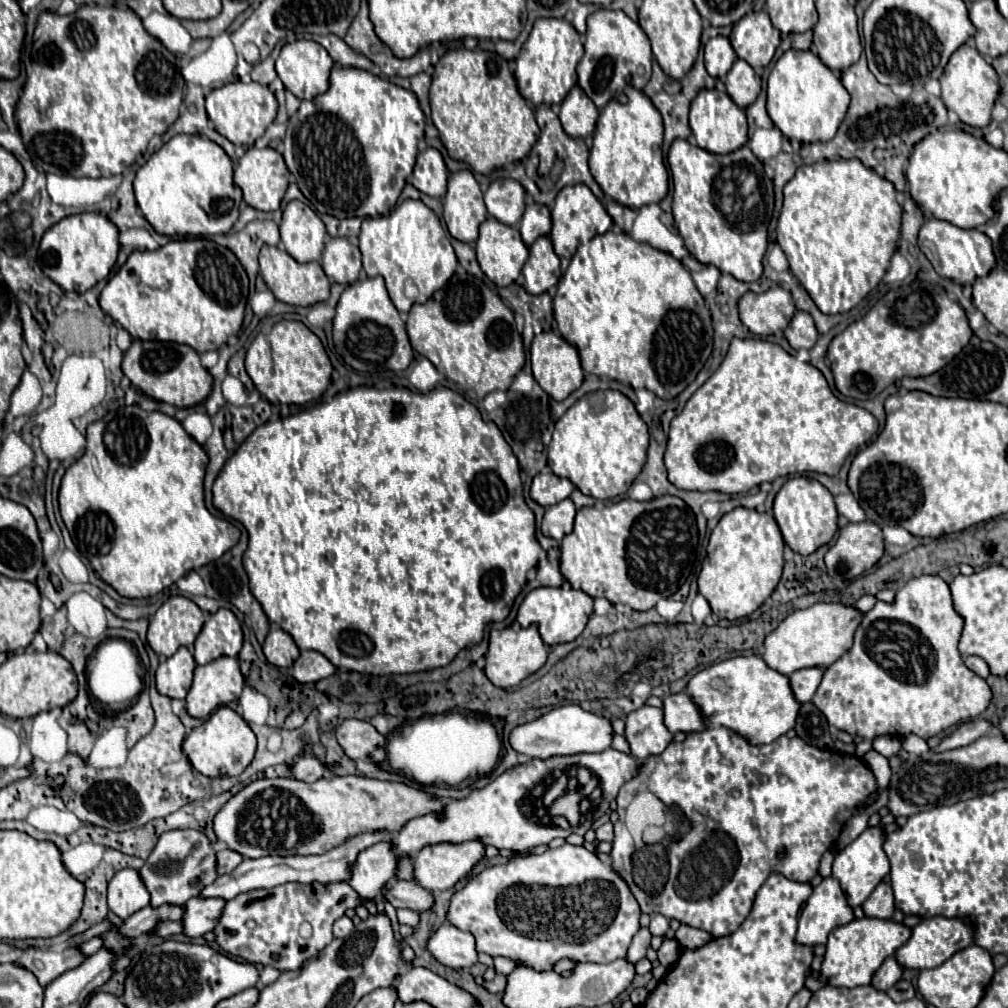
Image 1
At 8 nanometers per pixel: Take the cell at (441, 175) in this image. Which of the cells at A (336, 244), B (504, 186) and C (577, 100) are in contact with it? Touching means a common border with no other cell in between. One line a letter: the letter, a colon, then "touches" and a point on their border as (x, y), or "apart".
A: apart
B: apart
C: apart

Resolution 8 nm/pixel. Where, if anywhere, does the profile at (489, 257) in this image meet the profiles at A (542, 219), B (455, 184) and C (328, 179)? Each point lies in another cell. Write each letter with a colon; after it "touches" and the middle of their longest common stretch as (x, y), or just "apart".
A: touches (521, 237)
B: touches (478, 229)
C: apart

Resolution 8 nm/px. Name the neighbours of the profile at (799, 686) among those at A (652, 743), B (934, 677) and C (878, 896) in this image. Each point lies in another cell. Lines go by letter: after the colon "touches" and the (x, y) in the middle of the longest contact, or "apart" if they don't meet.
A: apart
B: touches (819, 683)
C: apart

